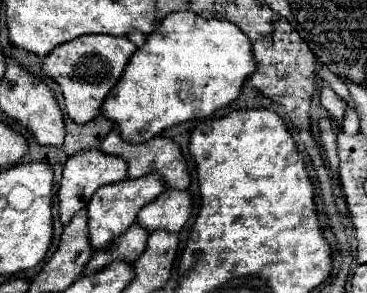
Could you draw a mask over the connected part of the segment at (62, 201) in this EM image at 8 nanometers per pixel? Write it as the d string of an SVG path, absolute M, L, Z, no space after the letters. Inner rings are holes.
M90 149L90 151L82 151L74 157L70 157L64 165L64 173L62 173L62 181L60 181L60 189L58 189L58 213L60 213L60 223L66 225L70 223L70 219L74 217L74 213L78 213L80 209L86 207L86 203L90 201L90 197L104 185L122 181L126 177L126 161L122 161L120 157L112 157L106 155L98 149Z

